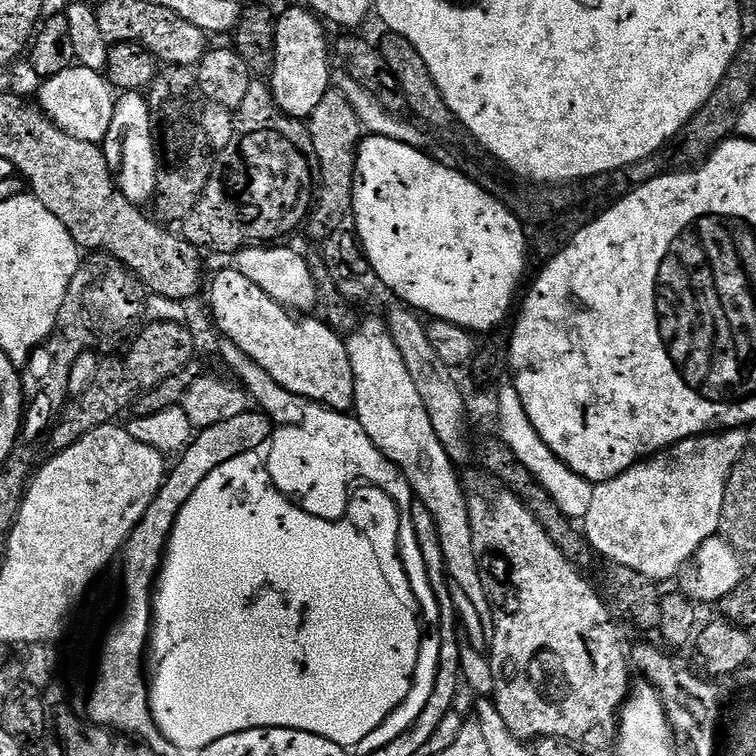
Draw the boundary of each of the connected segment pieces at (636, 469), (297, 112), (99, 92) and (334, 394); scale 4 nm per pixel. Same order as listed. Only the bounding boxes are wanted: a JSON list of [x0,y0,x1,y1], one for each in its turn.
[[582,430,748,582],[270,6,330,121],[39,66,117,145],[208,266,356,412]]

